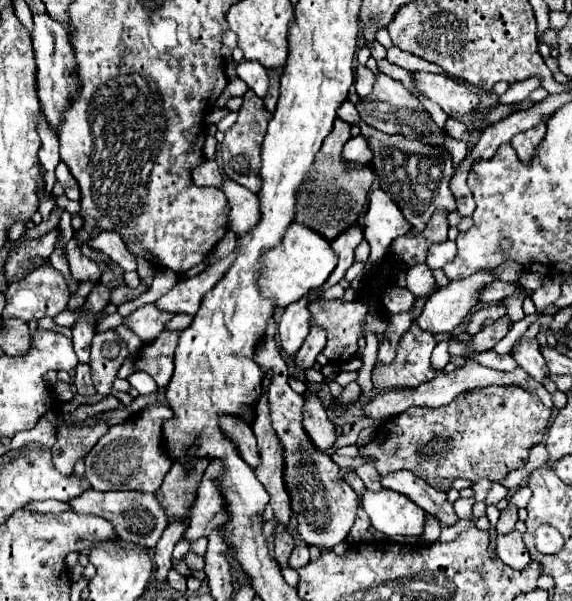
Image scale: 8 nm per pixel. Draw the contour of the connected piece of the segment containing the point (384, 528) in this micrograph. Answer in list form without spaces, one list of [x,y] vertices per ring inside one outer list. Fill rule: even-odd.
[[[366,489],[362,507],[372,521],[372,527],[388,537],[420,537],[424,533],[428,513],[398,491],[382,489],[374,493]]]

